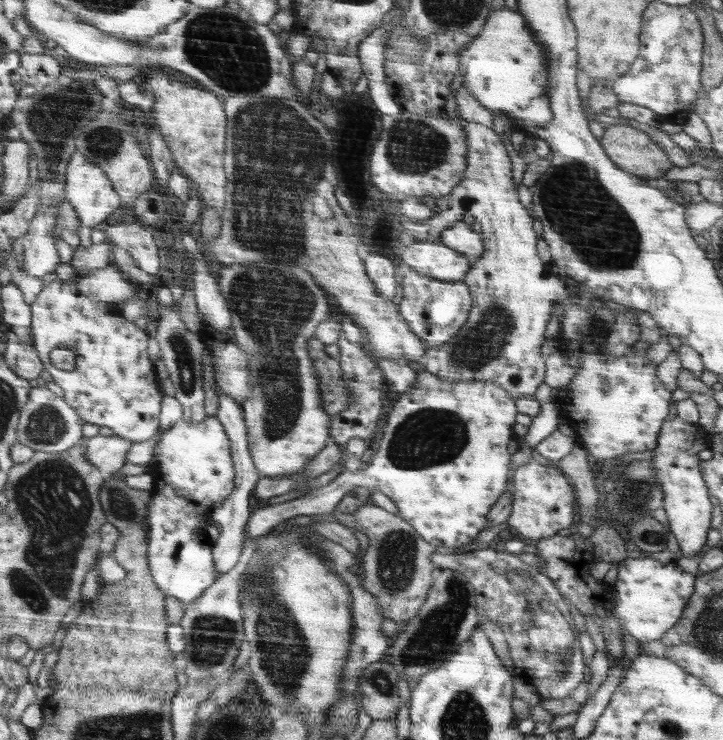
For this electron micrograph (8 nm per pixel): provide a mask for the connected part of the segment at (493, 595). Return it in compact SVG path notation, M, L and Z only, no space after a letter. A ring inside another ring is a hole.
M499 544L464 554L437 554L430 557L437 571L450 568L468 578L475 588L476 610L481 619L498 625L510 648L514 674L525 680L541 699L560 699L570 696L584 679L582 653L574 650L578 639L566 619L569 606L554 588L552 580L542 574L541 568L520 562L515 554L503 550Z

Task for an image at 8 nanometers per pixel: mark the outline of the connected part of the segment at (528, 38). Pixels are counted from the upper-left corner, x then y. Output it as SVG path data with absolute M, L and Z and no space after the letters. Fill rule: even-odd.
M507 6L492 10L484 22L480 34L472 40L472 44L460 52L460 73L462 85L472 93L490 113L499 112L506 114L512 120L514 131L525 132L526 124L542 126L552 120L551 103L548 102L548 74L545 70L546 54L542 52L536 38L524 26L524 18L516 9Z

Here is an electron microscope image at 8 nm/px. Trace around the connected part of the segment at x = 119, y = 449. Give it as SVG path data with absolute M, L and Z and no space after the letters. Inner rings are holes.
M118 433L112 436L98 435L86 441L86 456L107 475L116 473L128 462L126 456L132 448L132 440L122 438Z

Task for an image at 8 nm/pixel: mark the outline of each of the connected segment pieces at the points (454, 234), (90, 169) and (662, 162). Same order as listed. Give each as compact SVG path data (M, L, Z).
M464 221L455 222L451 227L441 232L440 241L446 246L452 247L452 250L459 251L466 255L472 265L482 255L482 238L480 233L474 232L469 224Z
M77 151L70 162L66 196L66 200L75 206L80 219L82 219L82 226L79 229L80 236L82 237L80 247L82 248L90 248L94 244L92 242L92 230L94 230L94 227L102 224L102 222L107 222L106 220L108 220L109 216L116 212L123 204L120 193L115 189L108 173L98 163L88 159L80 151Z
M610 125L600 138L608 157L620 168L640 174L643 180L658 182L673 162L652 137L630 125Z

